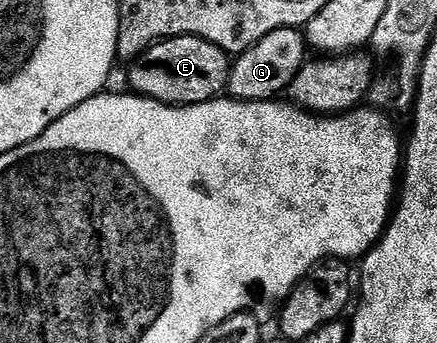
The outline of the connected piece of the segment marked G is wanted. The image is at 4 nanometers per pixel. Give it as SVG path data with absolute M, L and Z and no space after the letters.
M278 29L234 58L226 92L237 101L269 101L286 94L308 60L307 38L299 29Z

